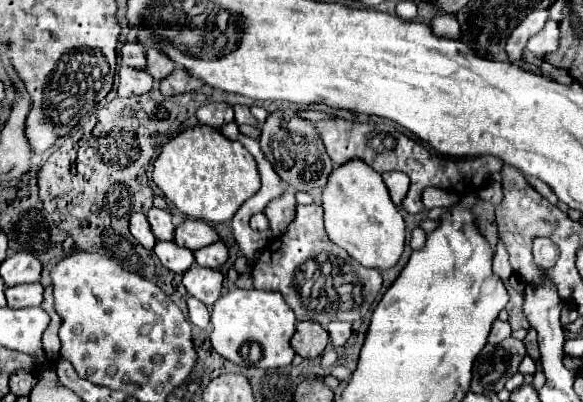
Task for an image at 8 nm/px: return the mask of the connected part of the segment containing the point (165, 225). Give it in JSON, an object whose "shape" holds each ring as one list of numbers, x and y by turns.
{"shape":[[152,207,148,211,148,221,152,225,152,233,158,241,170,241,174,239,174,225,172,225,172,213,164,209]]}

